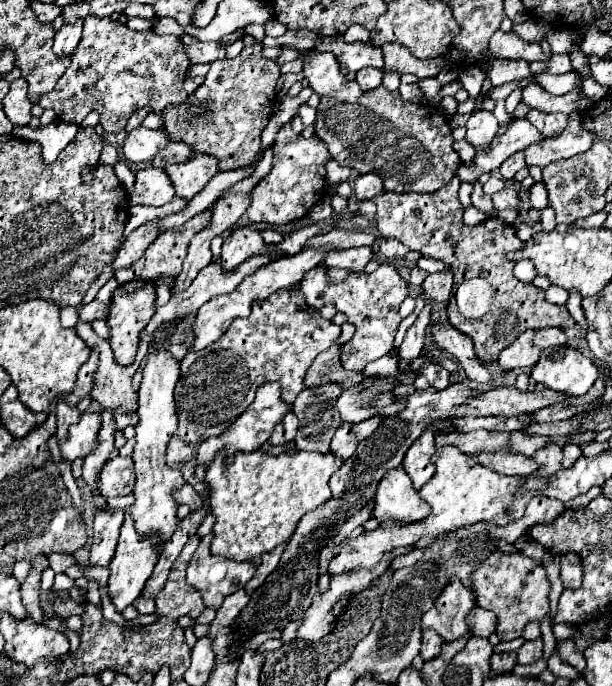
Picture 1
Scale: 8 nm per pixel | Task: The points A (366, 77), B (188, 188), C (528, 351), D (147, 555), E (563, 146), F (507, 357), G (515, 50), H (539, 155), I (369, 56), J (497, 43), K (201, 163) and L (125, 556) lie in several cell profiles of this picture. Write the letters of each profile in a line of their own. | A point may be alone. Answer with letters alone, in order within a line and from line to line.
A
B K
C F
D L
E H
G J
I

